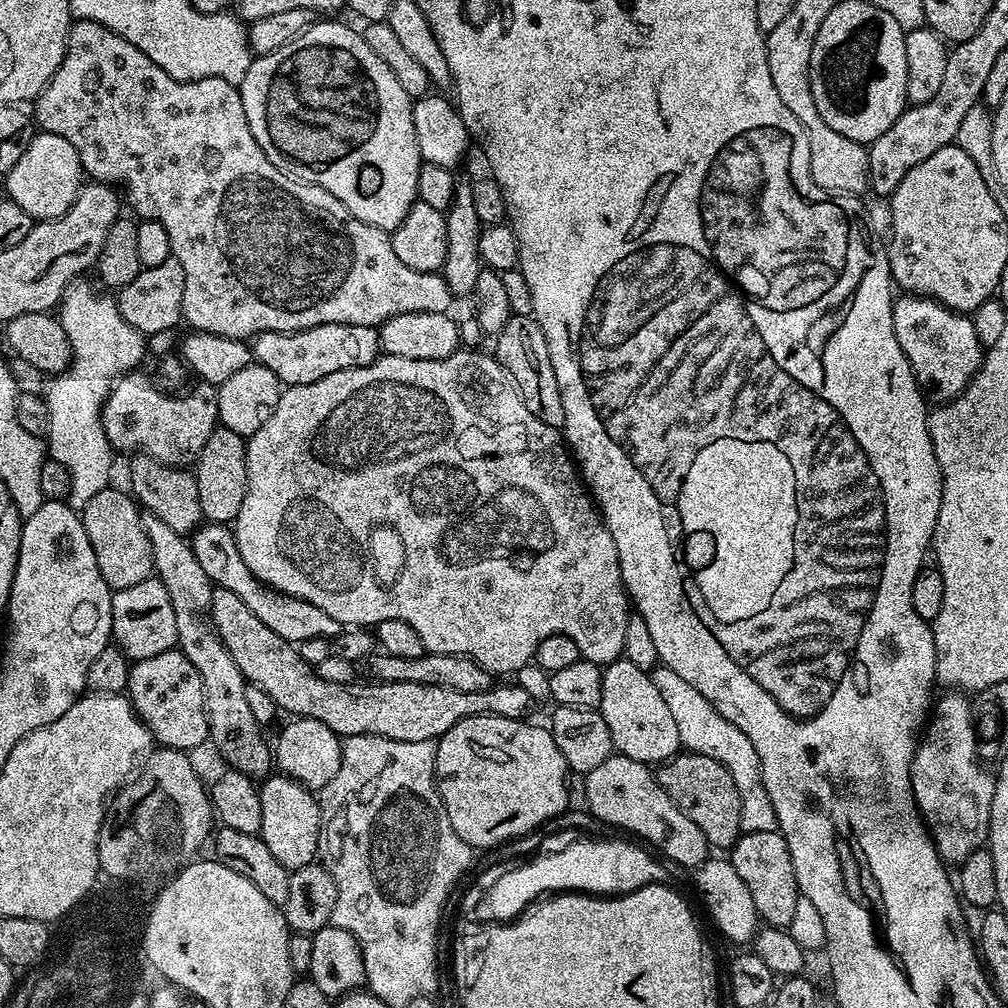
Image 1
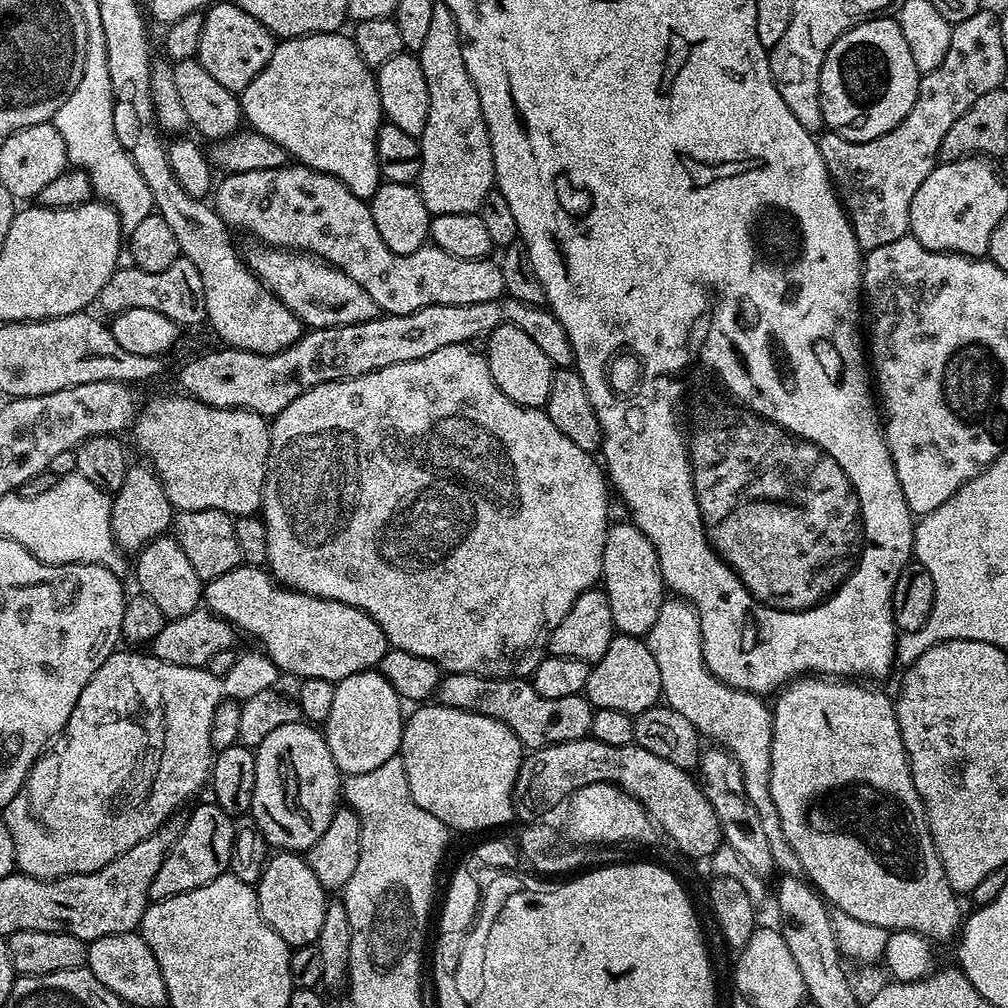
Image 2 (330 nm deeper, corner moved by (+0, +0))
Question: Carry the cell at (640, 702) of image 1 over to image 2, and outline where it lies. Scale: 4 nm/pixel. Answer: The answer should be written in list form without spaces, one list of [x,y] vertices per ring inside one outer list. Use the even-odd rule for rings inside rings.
[[[617,634],[613,636],[606,654],[596,664],[591,665],[588,673],[586,699],[593,709],[622,710],[633,718],[645,712],[647,708],[657,707],[662,696],[662,677],[658,675],[658,665],[654,662],[654,654],[650,654],[647,643],[639,636]]]

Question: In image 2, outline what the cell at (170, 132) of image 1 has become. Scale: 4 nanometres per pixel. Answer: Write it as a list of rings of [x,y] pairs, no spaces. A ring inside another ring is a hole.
[[[289,162],[283,168],[234,172],[225,175],[223,179],[214,188],[214,207],[229,229],[241,228],[259,243],[306,252],[342,270],[347,276],[354,278],[354,282],[358,282],[358,286],[362,286],[362,290],[366,290],[370,298],[374,298],[381,313],[401,316],[417,312],[426,306],[490,302],[505,295],[502,270],[495,259],[454,258],[454,254],[446,254],[446,250],[435,246],[419,248],[414,254],[394,254],[394,250],[390,250],[390,246],[382,242],[378,226],[374,226],[369,201],[359,200],[341,180],[330,174]]]

